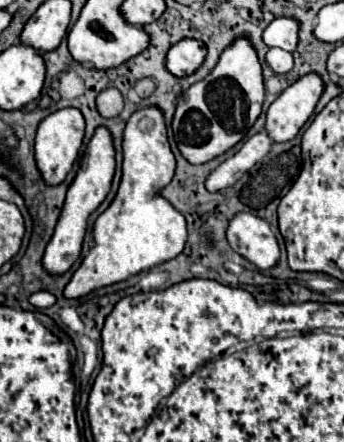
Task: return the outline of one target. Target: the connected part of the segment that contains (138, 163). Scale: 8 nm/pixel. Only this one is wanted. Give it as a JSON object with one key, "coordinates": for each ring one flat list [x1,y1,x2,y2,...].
{"coordinates":[[157,107,135,111,123,133,123,177,117,195,97,217,93,225,95,245,65,287,65,297,81,297,93,289,125,281,131,275,149,271,177,257,183,251,187,241,185,217,161,195,161,189,171,181,173,173,175,157,167,141,163,113]]}

